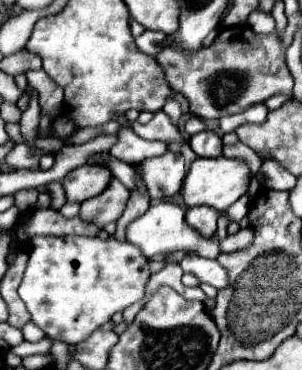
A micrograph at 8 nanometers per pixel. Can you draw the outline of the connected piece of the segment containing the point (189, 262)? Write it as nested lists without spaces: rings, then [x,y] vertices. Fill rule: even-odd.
[[[186,255],[180,261],[180,267],[184,269],[184,273],[196,275],[200,279],[200,283],[208,283],[216,289],[228,287],[228,271],[214,259],[202,259],[202,257]]]

